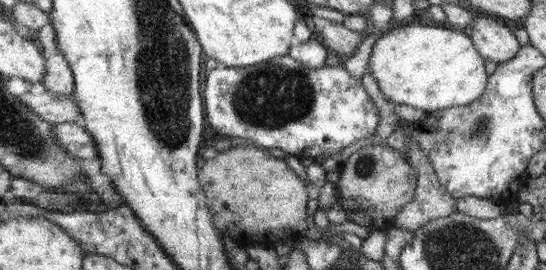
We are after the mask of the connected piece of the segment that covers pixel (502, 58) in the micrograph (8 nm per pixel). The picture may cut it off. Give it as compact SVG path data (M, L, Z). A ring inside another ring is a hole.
M483 16L475 18L467 32L487 61L504 63L514 59L519 53L520 43L512 31L497 20Z

